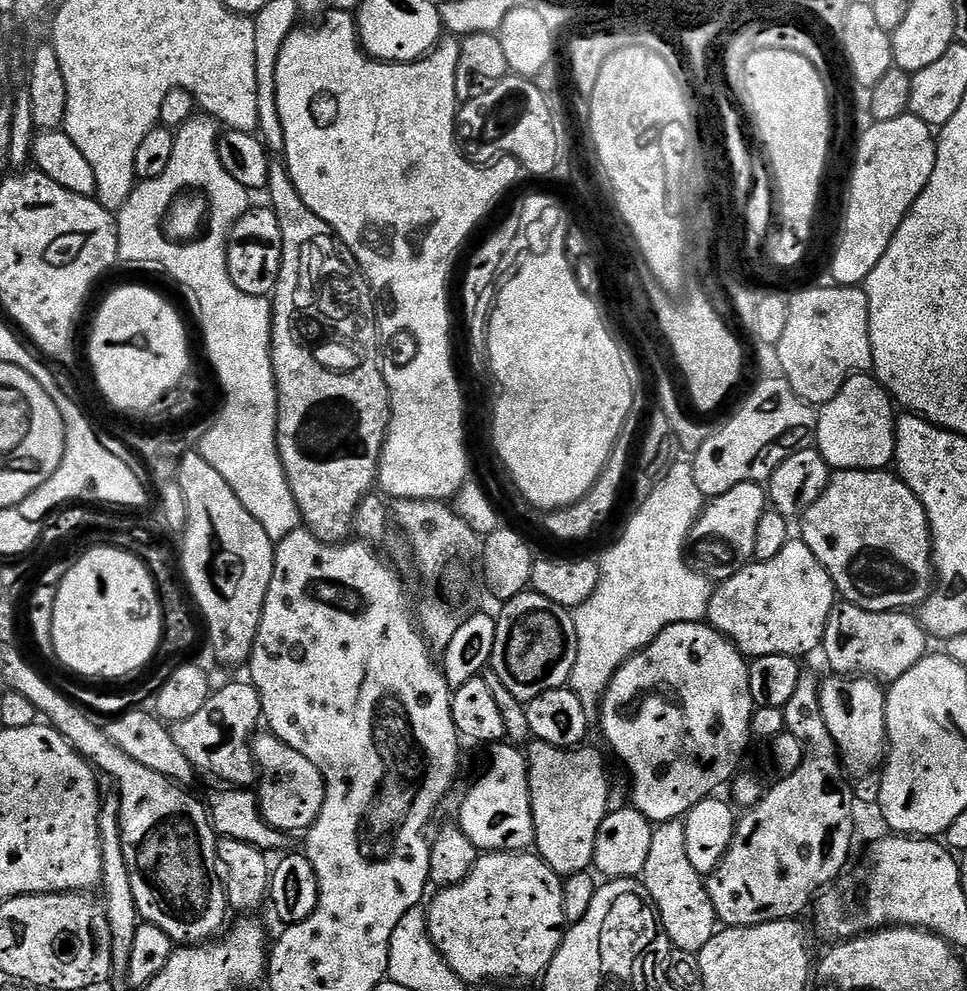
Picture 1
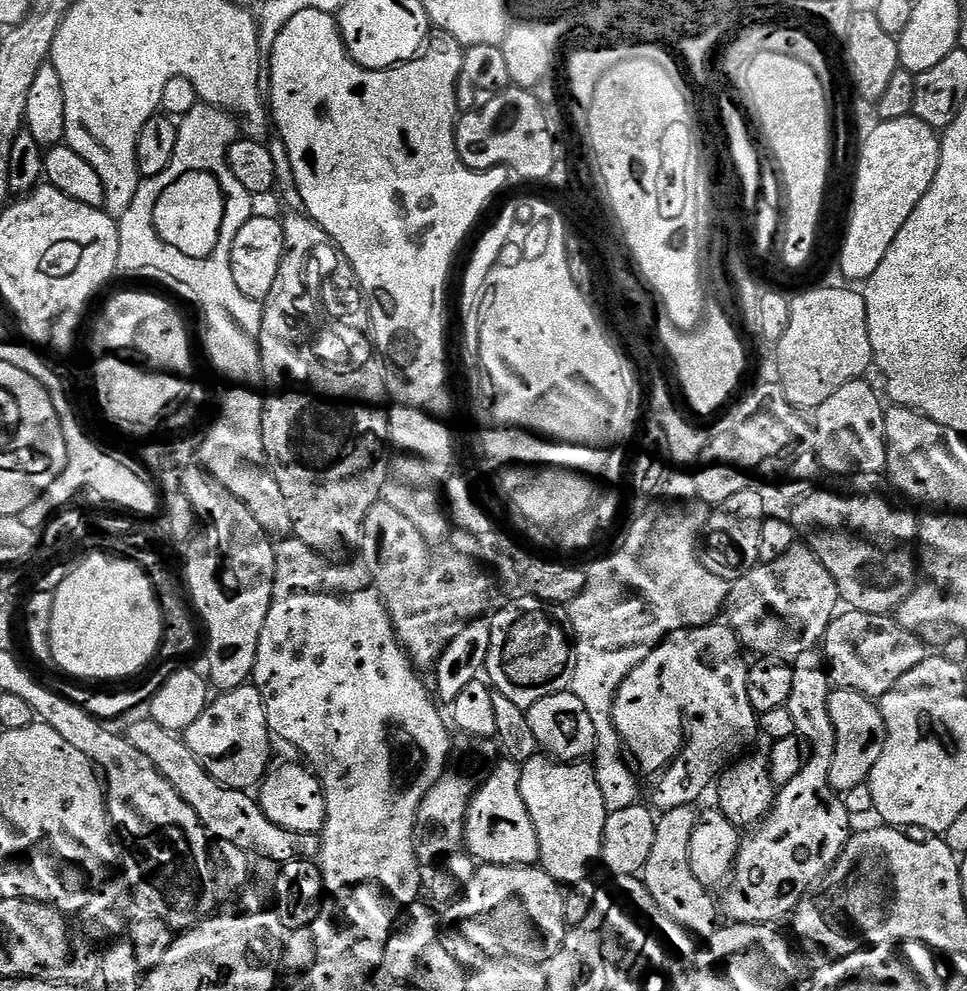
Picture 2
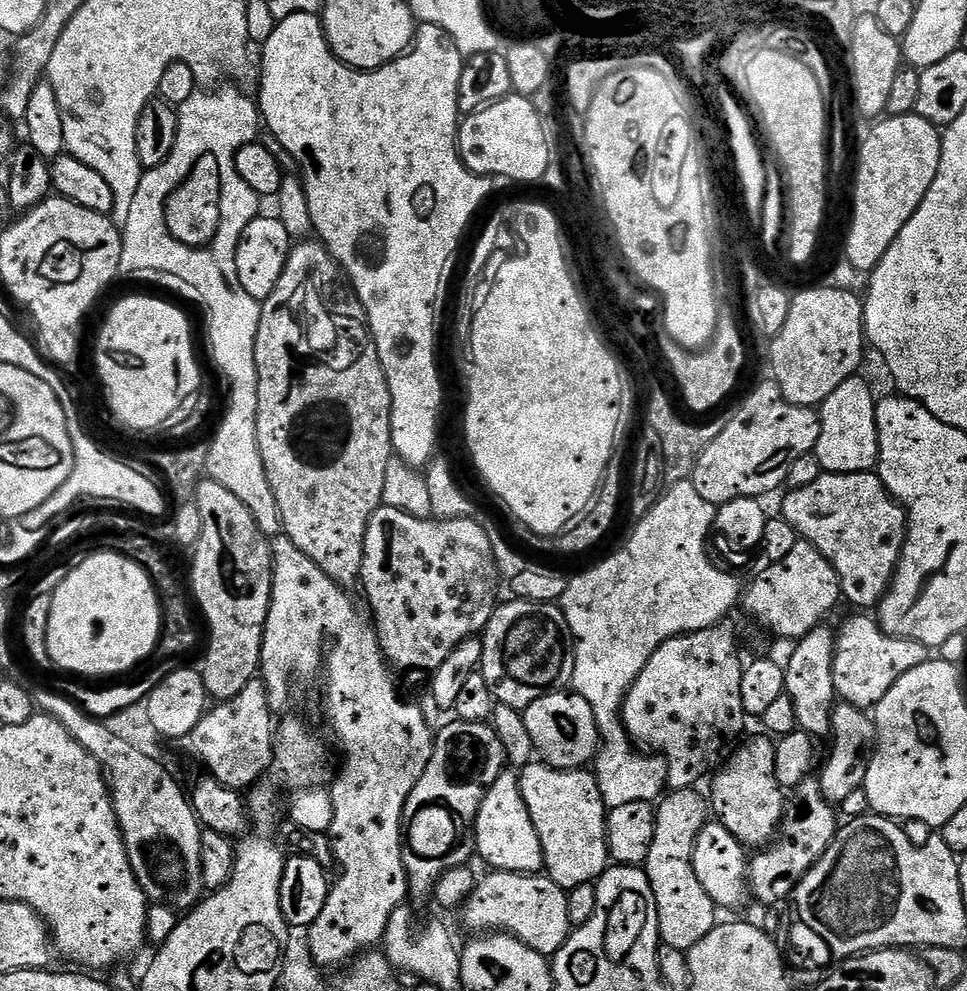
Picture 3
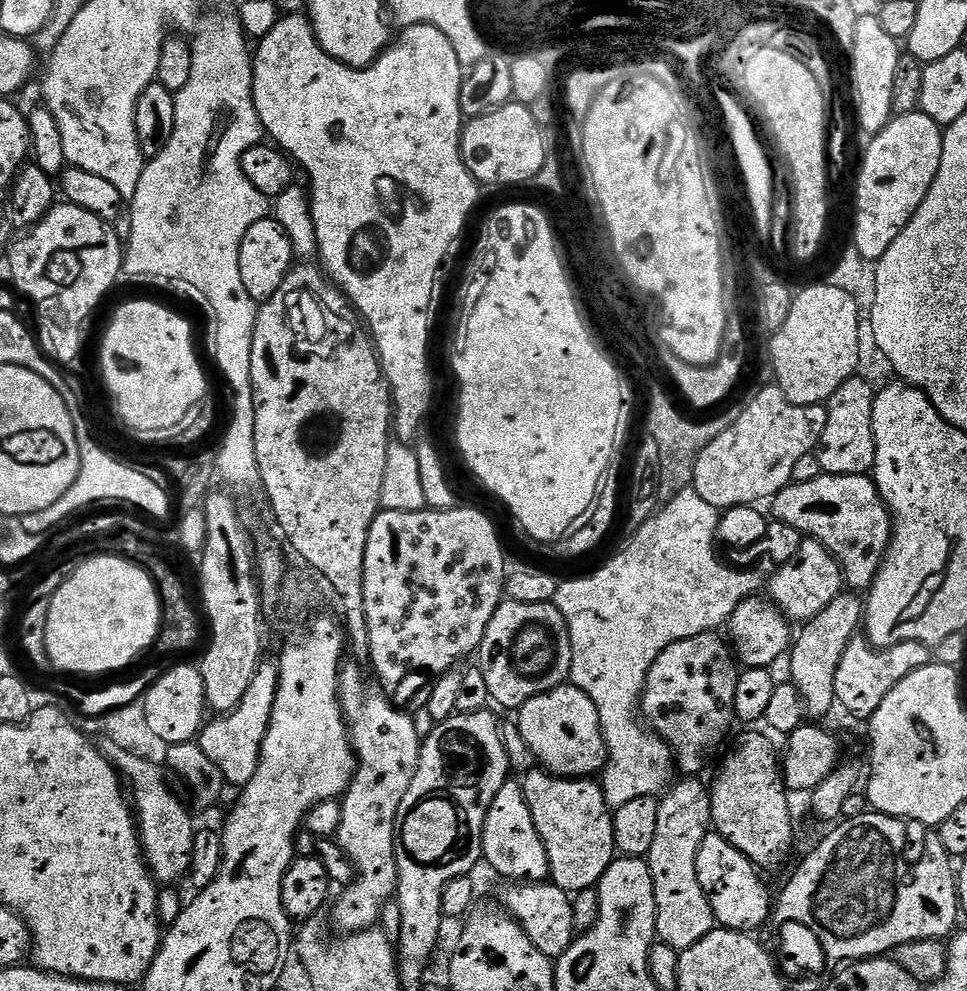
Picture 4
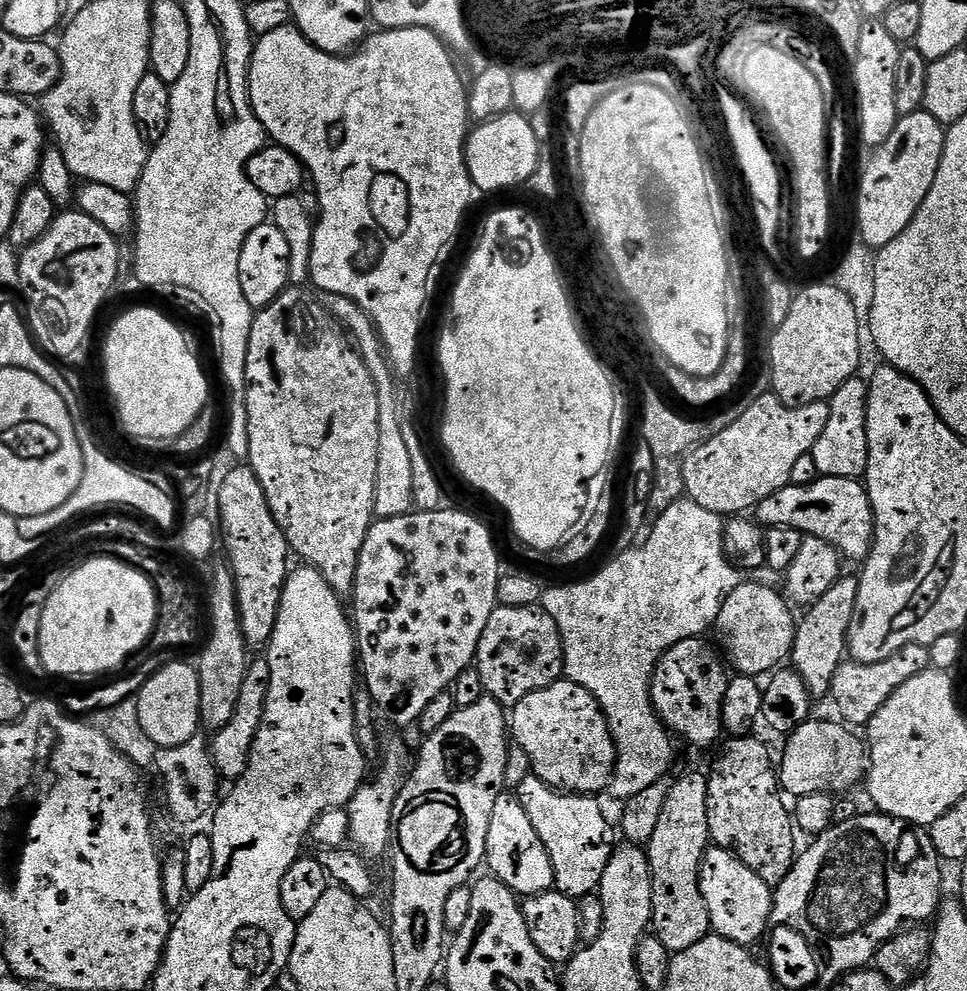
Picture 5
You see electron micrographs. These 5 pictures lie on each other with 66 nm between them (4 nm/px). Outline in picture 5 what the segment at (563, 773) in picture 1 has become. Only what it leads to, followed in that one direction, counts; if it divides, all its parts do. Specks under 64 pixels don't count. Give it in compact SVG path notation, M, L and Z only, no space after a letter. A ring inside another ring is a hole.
M533 775L526 777L514 795L522 802L522 810L526 810L534 830L538 830L538 838L542 838L542 846L546 846L546 854L550 854L556 879L555 891L573 898L593 895L600 887L602 874L606 874L608 860L614 851L614 828L608 825L596 801L599 799L592 794L557 792Z

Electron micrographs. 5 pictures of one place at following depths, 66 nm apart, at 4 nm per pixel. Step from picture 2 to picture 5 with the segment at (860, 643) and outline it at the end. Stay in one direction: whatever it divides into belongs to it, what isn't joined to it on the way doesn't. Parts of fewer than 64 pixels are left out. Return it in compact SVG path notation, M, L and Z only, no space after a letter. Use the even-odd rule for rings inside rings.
M911 644L902 646L900 655L891 656L877 664L857 664L855 662L840 664L838 674L834 674L830 693L830 700L836 703L836 708L840 711L839 719L848 726L856 726L854 724L867 726L874 718L874 714L878 714L878 710L882 710L882 706L888 701L890 694L894 694L894 690L898 690L898 686L902 686L919 672L925 671L928 663L929 653L926 651L925 645Z

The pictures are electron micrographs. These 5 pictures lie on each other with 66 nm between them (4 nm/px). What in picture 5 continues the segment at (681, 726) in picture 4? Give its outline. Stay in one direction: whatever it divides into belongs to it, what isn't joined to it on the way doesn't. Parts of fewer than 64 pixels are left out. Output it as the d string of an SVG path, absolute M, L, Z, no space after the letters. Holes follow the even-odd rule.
M697 638L678 642L661 658L656 672L652 675L652 704L656 708L656 713L660 715L660 721L669 733L677 737L680 735L692 748L708 748L724 732L722 702L726 698L730 672L721 653L719 651L716 653L706 641L707 639Z

